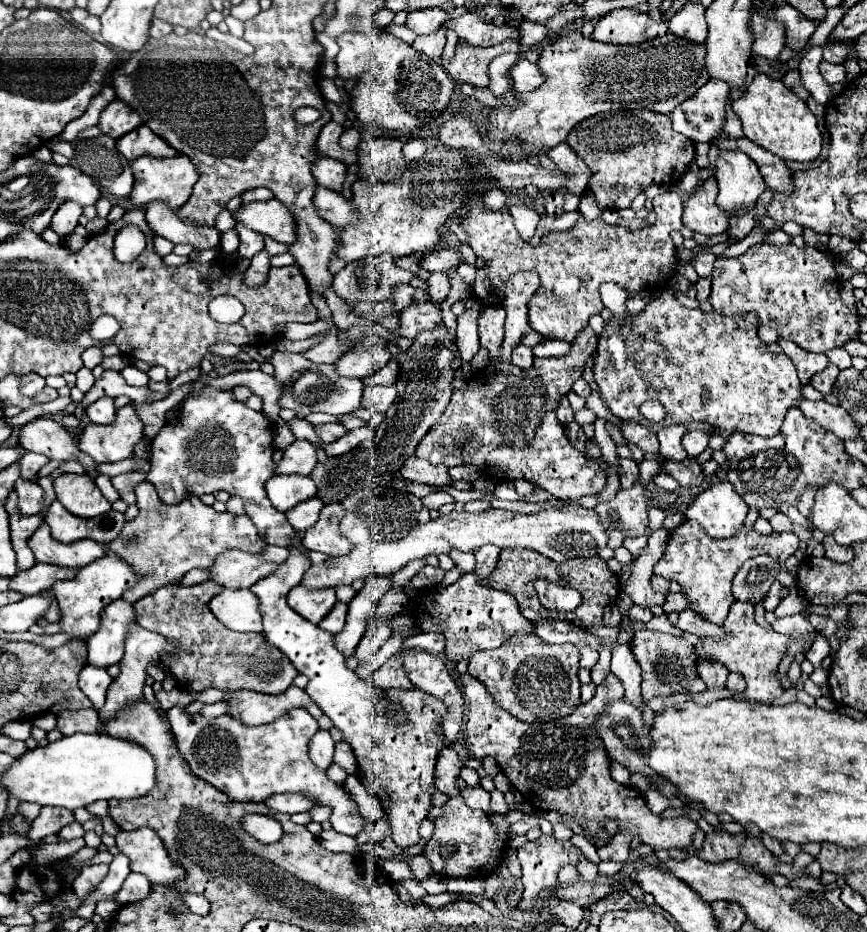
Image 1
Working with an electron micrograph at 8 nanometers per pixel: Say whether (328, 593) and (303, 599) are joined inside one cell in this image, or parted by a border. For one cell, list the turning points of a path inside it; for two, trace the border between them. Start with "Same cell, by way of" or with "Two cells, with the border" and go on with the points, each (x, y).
Same cell, by way of (315, 595)

